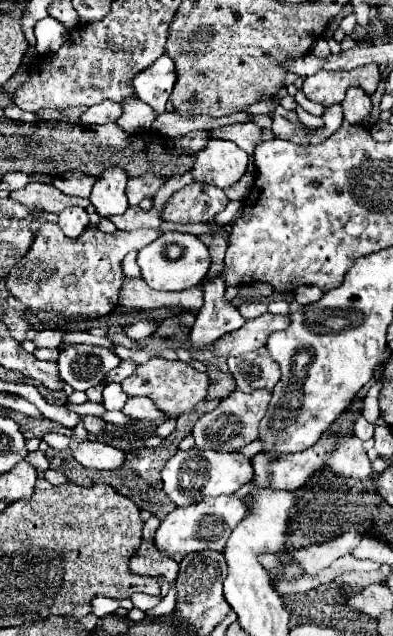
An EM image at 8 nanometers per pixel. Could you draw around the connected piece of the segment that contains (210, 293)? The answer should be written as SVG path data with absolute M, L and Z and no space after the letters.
M215 278L211 284L203 288L205 304L201 312L197 312L197 320L189 332L191 348L195 352L203 352L211 344L215 344L223 334L233 332L237 326L243 326L245 320L237 308L233 308L225 300L225 282Z

